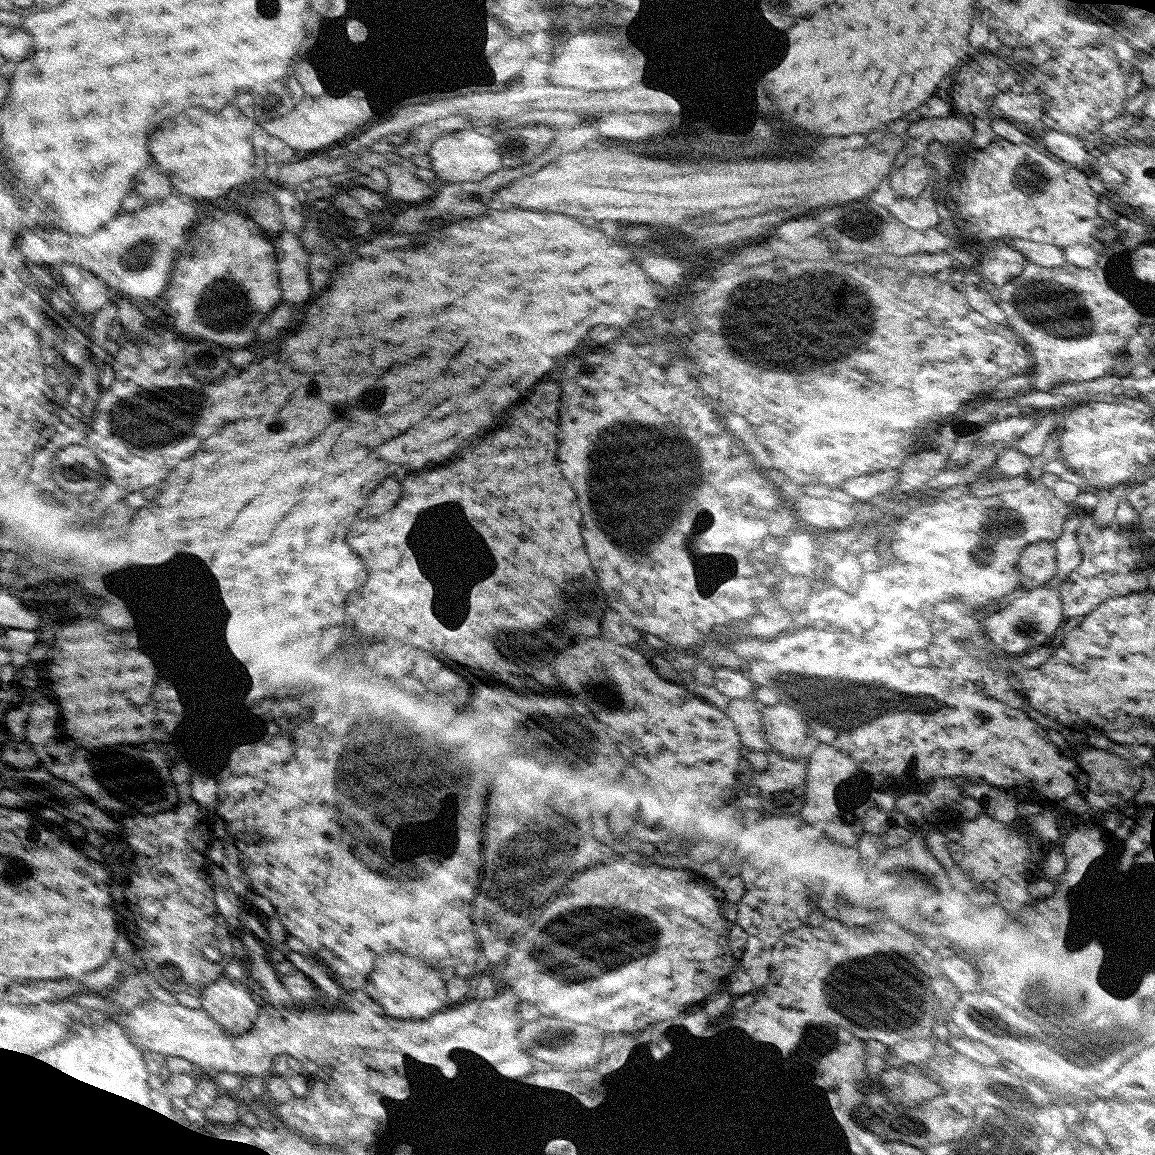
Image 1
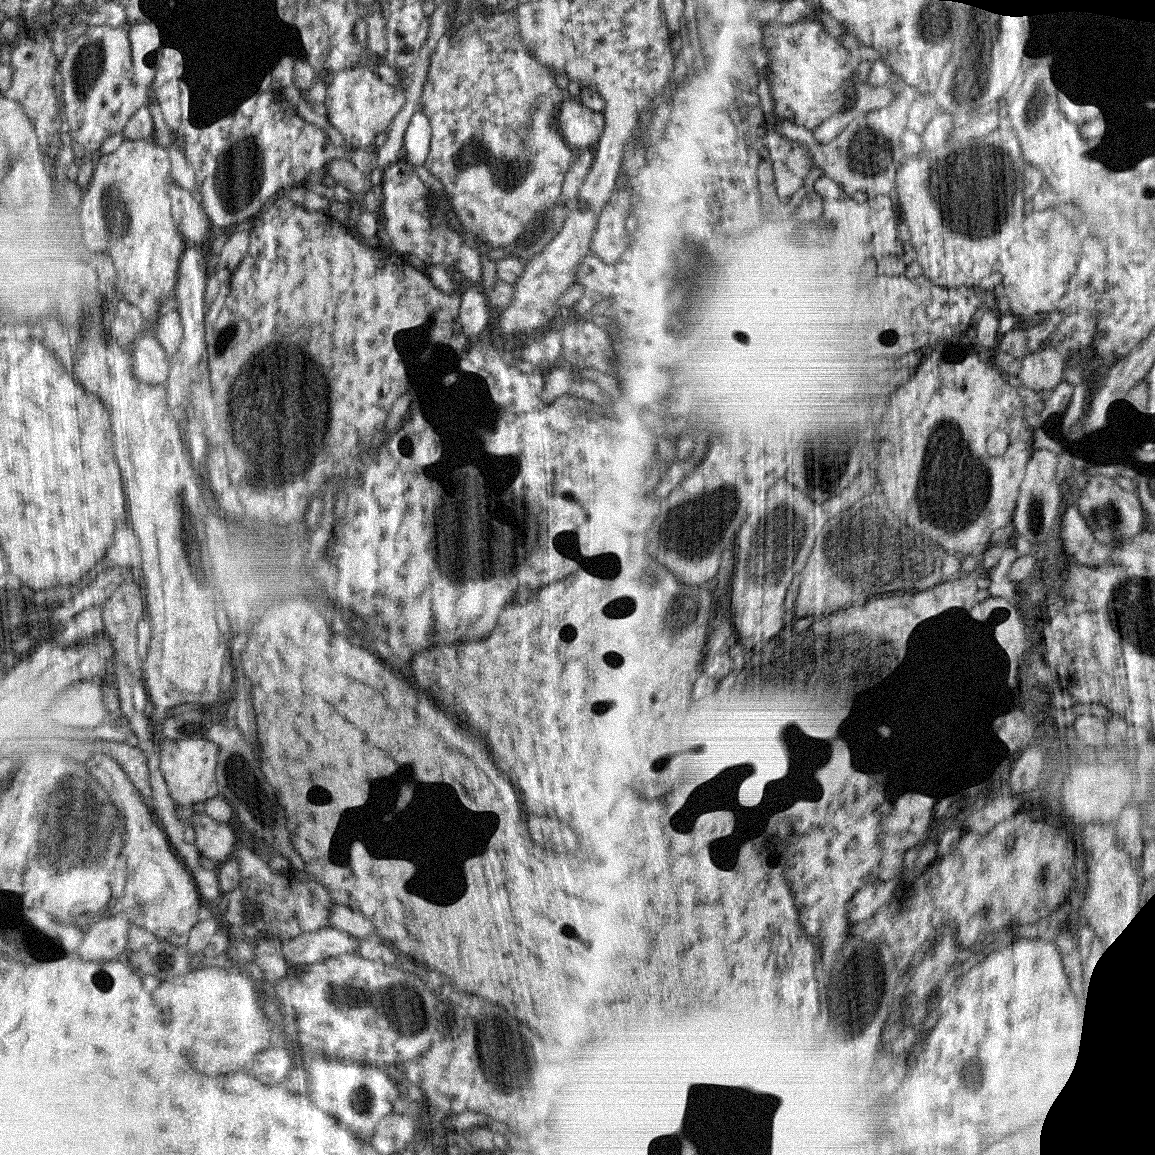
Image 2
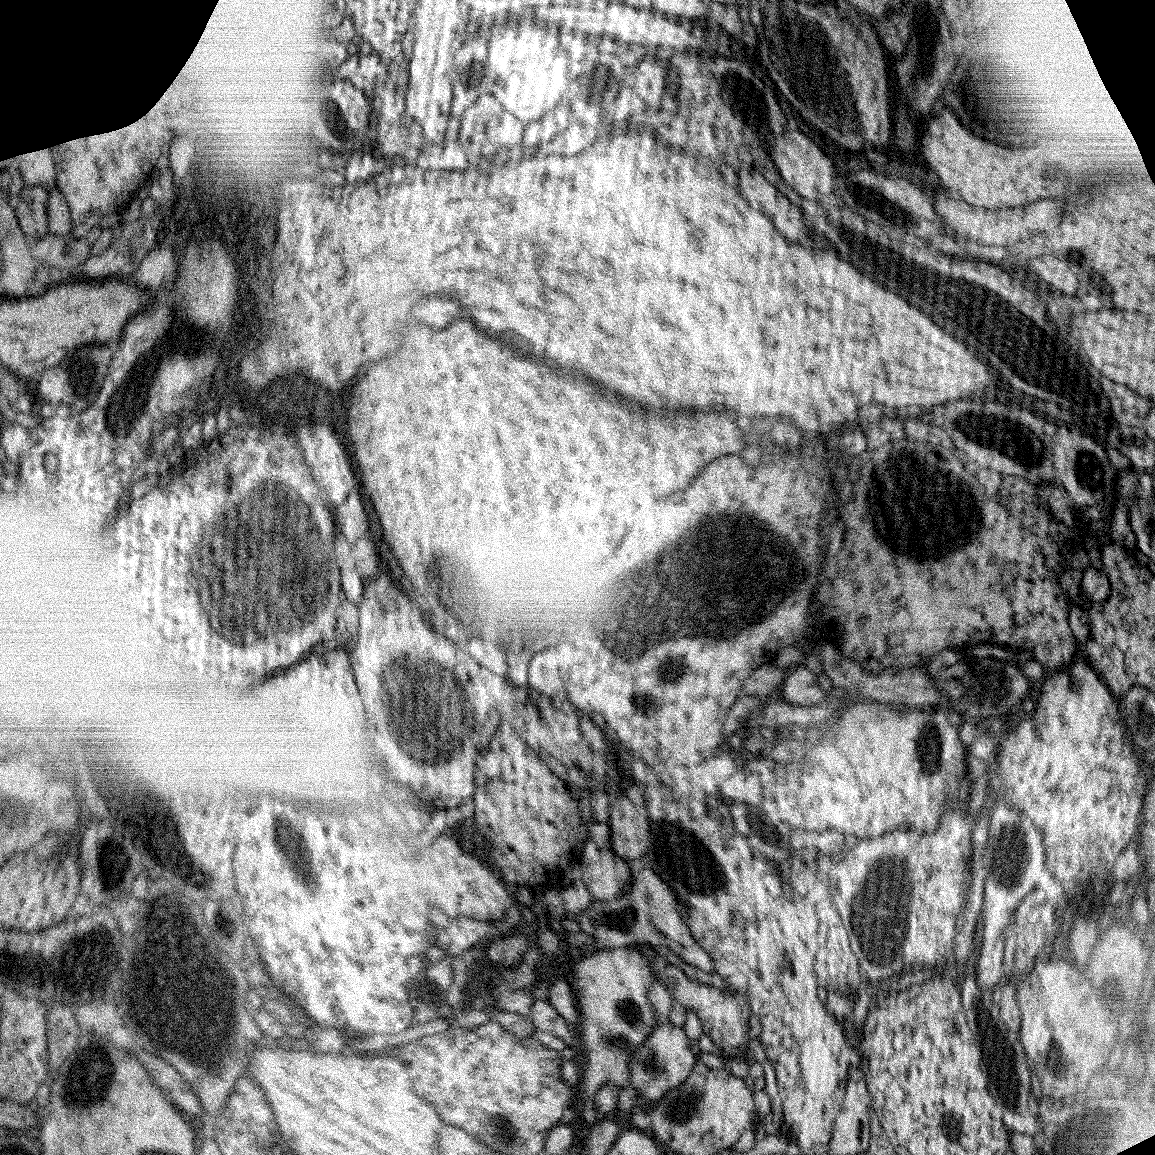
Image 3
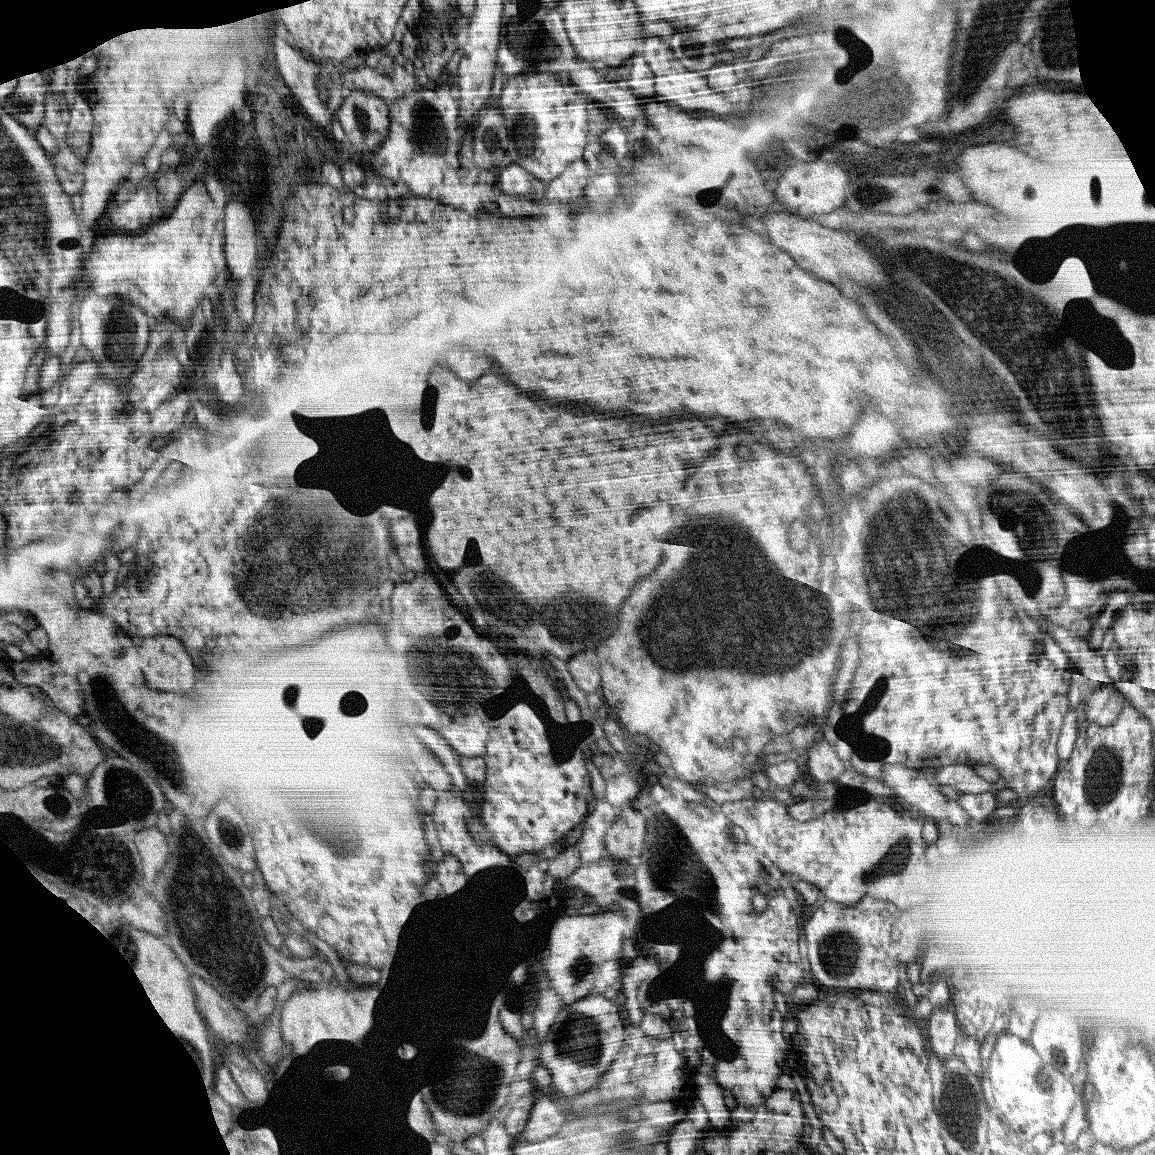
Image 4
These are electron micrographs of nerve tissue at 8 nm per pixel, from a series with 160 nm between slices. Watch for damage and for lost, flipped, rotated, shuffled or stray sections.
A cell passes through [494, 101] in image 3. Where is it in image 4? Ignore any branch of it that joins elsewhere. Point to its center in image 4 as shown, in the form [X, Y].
[513, 180]

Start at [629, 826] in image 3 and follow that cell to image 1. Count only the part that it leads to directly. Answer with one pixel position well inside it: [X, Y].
[786, 731]

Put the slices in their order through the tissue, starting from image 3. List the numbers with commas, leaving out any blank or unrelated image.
3, 4, 1, 2

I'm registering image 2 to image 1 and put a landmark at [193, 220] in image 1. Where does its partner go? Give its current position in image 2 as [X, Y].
[302, 1033]

